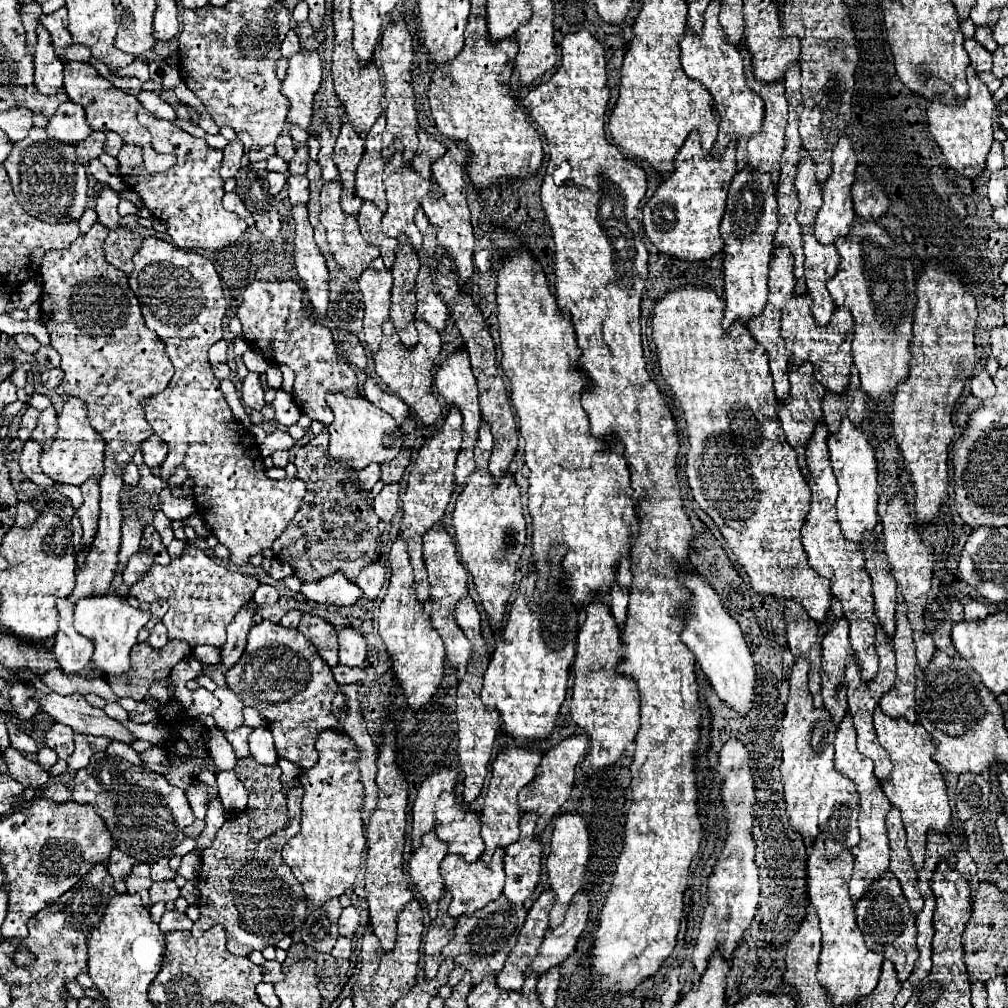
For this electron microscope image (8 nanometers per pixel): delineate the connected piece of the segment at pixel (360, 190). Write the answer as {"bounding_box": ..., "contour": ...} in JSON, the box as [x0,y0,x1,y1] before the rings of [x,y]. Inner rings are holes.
{"bounding_box":[357,115,385,211],"contour":[[[381,115],[367,133],[365,153],[357,167],[357,195],[361,199],[373,201],[381,211],[385,211],[385,185],[383,185],[383,167],[381,157],[381,133],[385,129],[385,117]]]}

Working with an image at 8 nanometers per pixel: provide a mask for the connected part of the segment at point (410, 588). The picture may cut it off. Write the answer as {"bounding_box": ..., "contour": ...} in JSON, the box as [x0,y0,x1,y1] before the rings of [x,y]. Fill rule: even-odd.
{"bounding_box":[377,537,445,711],"contour":[[[397,537],[391,553],[389,553],[389,565],[391,565],[391,577],[387,585],[387,593],[379,605],[379,619],[377,629],[391,653],[395,675],[405,691],[409,707],[415,711],[423,703],[427,703],[435,691],[439,689],[439,683],[443,679],[443,663],[445,663],[445,647],[431,625],[431,617],[425,613],[423,603],[419,603],[413,583],[413,569],[407,555],[407,543],[405,539]]]}

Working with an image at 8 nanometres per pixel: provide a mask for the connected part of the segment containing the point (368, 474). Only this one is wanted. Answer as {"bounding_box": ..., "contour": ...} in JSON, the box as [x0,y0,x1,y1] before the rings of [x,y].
{"bounding_box":[359,465,379,491],"contour":[[[369,465],[365,469],[359,471],[359,481],[363,483],[363,487],[369,491],[377,481],[379,481],[379,465]]]}

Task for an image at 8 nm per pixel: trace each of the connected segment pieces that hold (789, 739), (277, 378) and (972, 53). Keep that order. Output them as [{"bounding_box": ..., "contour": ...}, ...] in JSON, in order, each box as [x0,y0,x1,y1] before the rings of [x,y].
[{"bounding_box":[781,657,859,857],"contour":[[[805,657],[797,659],[791,669],[791,689],[789,701],[785,705],[785,717],[781,726],[781,777],[785,787],[785,803],[791,825],[803,835],[815,839],[825,831],[829,823],[829,837],[825,839],[827,855],[833,857],[843,849],[853,849],[859,845],[859,829],[857,829],[857,813],[859,799],[857,789],[849,777],[841,775],[833,763],[833,741],[837,725],[825,707],[813,707],[811,693],[807,687],[807,671],[809,661]]]},{"bounding_box":[265,365,281,389],"contour":[[[271,365],[265,373],[265,381],[267,381],[267,387],[271,389],[281,389],[281,371],[277,365]]]},{"bounding_box":[965,39,993,71],"contour":[[[965,39],[965,51],[969,53],[971,67],[975,71],[991,71],[993,59],[991,59],[991,53],[983,45],[979,45],[975,39]]]}]

